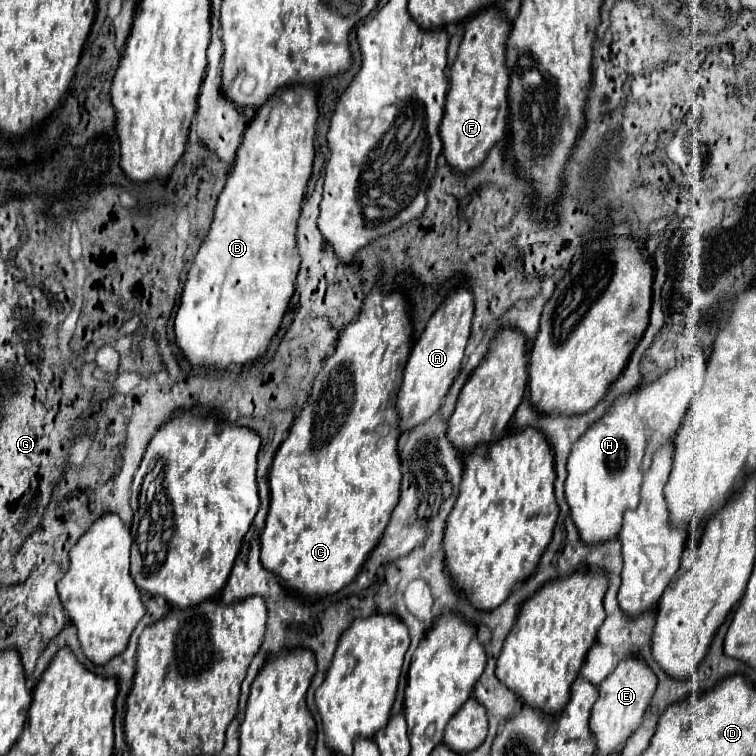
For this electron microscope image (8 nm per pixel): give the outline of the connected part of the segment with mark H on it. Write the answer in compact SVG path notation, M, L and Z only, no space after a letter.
M698 349L694 357L686 359L678 367L650 385L642 385L636 393L622 395L608 413L596 421L576 443L568 461L566 499L572 511L574 525L580 541L586 545L598 545L602 541L616 539L622 527L622 515L630 505L640 503L640 485L652 455L658 445L672 445L680 431L686 411L692 399L700 393L704 383L706 357Z

